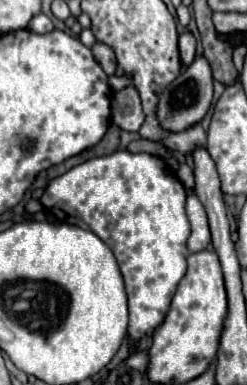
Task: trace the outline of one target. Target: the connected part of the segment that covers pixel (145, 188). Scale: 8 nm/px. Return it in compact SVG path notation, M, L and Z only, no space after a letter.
M124 150L92 158L80 166L74 166L64 176L52 180L40 200L58 220L94 232L116 256L128 294L128 310L130 310L128 334L132 342L130 350L134 350L136 342L144 334L154 332L154 328L164 320L172 296L178 290L178 284L186 272L186 256L188 256L186 240L190 236L190 224L184 214L186 192L182 182L176 178L172 170L168 170L162 164L158 156L130 154Z

